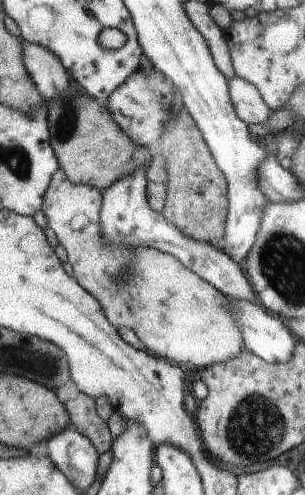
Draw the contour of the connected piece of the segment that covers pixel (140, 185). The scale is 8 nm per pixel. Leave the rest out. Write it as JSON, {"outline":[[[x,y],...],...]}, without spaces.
{"outline":[[[140,164],[132,173],[121,177],[112,187],[103,190],[102,236],[112,246],[138,248],[156,248],[174,254],[193,270],[205,278],[210,285],[216,287],[226,296],[236,300],[246,300],[258,304],[259,299],[249,282],[243,268],[240,267],[226,252],[206,242],[189,238],[178,229],[168,218],[160,213],[149,200],[149,169],[150,164]]]}

